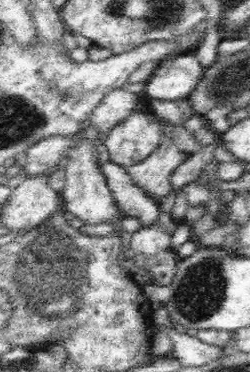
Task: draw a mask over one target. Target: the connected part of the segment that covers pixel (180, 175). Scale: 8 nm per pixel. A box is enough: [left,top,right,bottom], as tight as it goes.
[171,142,215,190]

